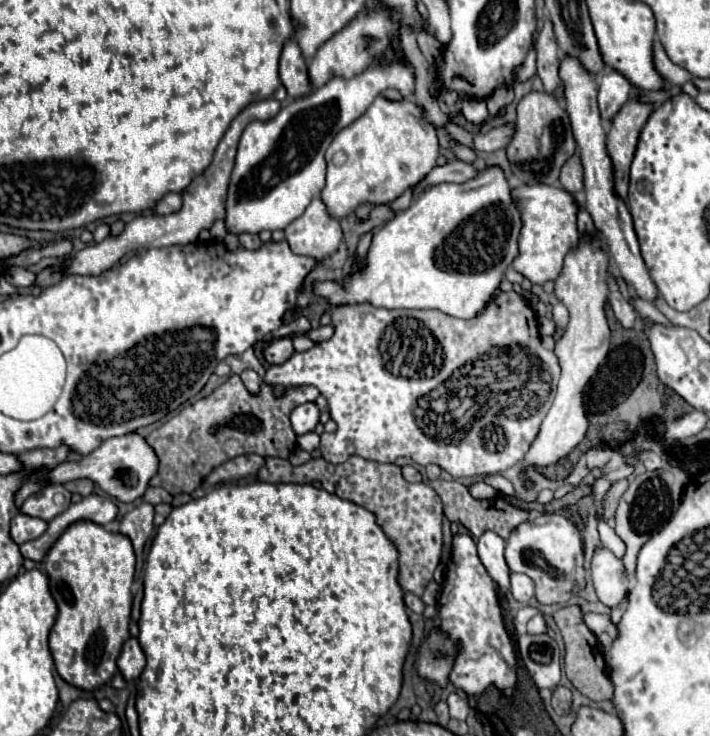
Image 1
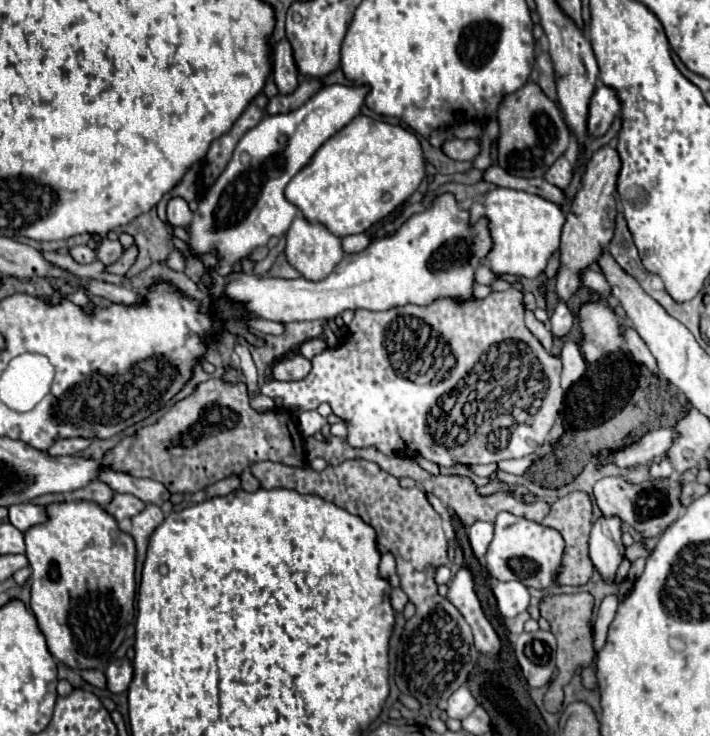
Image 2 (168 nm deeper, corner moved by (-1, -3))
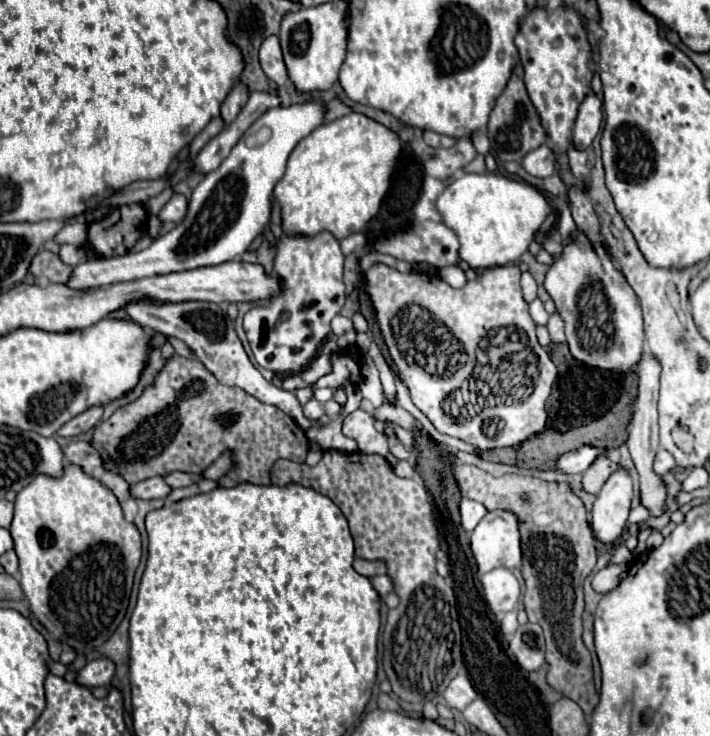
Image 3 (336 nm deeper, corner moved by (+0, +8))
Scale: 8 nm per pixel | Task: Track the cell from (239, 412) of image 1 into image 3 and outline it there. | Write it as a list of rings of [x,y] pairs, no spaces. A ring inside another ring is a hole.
[[[173,355],[167,359],[165,367],[155,377],[155,383],[149,385],[135,401],[127,407],[117,409],[107,421],[101,421],[93,427],[91,445],[99,451],[103,467],[107,471],[119,473],[129,485],[135,485],[143,479],[155,475],[167,475],[173,471],[185,473],[203,473],[223,451],[235,451],[235,467],[223,477],[223,487],[235,487],[239,483],[271,485],[269,473],[277,459],[291,459],[297,463],[305,461],[309,451],[309,441],[305,431],[281,409],[275,405],[261,403],[257,397],[245,393],[243,389],[221,385],[195,357]]]

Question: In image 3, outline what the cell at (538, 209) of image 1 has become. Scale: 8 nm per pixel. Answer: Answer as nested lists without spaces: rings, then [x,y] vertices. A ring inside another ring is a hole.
[[[459,173],[435,203],[443,225],[459,237],[459,259],[473,269],[487,269],[519,261],[529,249],[551,207],[543,193],[523,181],[495,173]]]

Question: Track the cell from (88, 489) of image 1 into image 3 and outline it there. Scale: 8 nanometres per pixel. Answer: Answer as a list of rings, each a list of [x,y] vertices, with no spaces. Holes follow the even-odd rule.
[[[105,471],[103,477],[101,477],[101,481],[115,493],[115,497],[117,497],[121,503],[127,501],[127,499],[131,499],[131,495],[129,495],[129,483],[127,483],[121,475]]]

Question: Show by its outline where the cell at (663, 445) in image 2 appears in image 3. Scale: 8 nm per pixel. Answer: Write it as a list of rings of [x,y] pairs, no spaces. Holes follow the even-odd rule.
[[[589,445],[579,447],[575,451],[561,455],[553,469],[559,473],[583,473],[593,463],[593,457],[597,457],[597,453],[605,453],[605,449],[589,447]]]

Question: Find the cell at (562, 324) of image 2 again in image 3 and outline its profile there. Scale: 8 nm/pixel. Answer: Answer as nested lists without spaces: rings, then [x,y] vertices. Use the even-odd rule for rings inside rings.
[[[553,313],[549,317],[547,329],[549,329],[549,337],[551,337],[553,343],[565,343],[565,331],[563,331],[563,325],[561,325],[561,317],[557,317],[557,313]]]

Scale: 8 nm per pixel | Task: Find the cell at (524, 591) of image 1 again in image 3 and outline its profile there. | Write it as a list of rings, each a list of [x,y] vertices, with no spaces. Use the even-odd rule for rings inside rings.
[[[498,567],[487,573],[478,574],[477,571],[477,577],[485,593],[485,601],[495,615],[507,613],[517,607],[521,585],[514,575],[516,570],[519,569]]]

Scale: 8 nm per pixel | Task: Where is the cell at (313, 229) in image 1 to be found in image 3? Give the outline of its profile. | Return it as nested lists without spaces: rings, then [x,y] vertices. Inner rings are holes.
[[[323,231],[315,237],[281,237],[275,253],[273,263],[273,277],[279,281],[279,293],[265,301],[265,305],[253,305],[249,313],[243,317],[243,329],[249,341],[249,347],[253,351],[255,361],[263,367],[273,371],[275,375],[293,375],[309,367],[309,363],[319,355],[319,347],[327,341],[331,333],[331,319],[343,309],[347,291],[343,283],[343,271],[345,271],[345,257],[339,249],[339,241]]]

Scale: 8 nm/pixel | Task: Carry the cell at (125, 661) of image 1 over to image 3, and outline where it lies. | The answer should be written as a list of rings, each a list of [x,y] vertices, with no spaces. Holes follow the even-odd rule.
[[[101,657],[101,659],[93,659],[89,661],[81,671],[77,671],[77,679],[75,683],[91,689],[91,687],[105,687],[109,685],[109,681],[113,679],[113,661]]]

